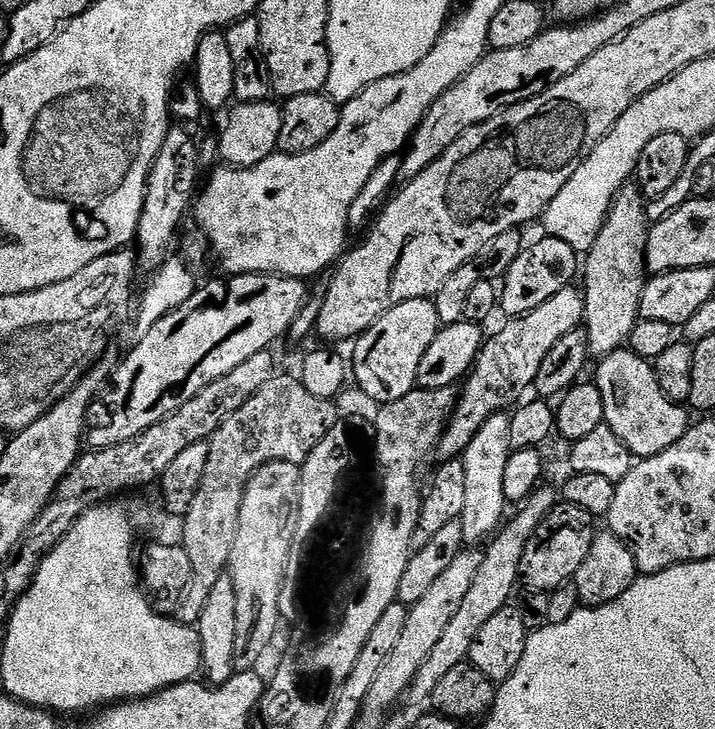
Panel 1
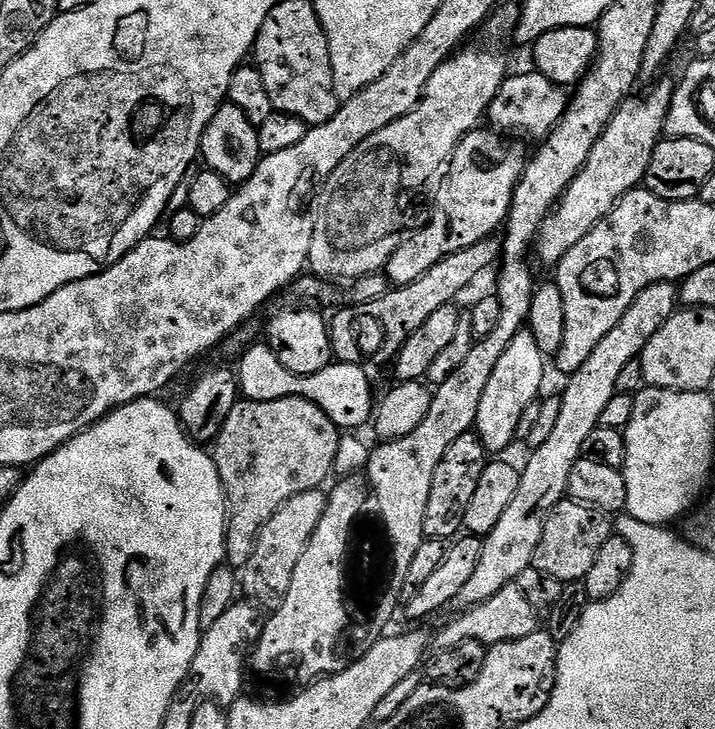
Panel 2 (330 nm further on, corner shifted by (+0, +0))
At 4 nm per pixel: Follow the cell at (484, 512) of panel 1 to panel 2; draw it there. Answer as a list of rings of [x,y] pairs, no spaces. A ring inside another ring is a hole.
[[[525,330],[519,332],[506,346],[502,358],[498,358],[498,366],[490,374],[490,382],[486,382],[486,391],[482,393],[482,402],[478,402],[478,418],[474,431],[485,448],[492,454],[504,454],[517,439],[518,422],[522,422],[522,414],[526,406],[538,400],[540,387],[544,384],[544,364],[546,358],[542,350],[538,350],[538,342],[534,342],[532,333]]]

